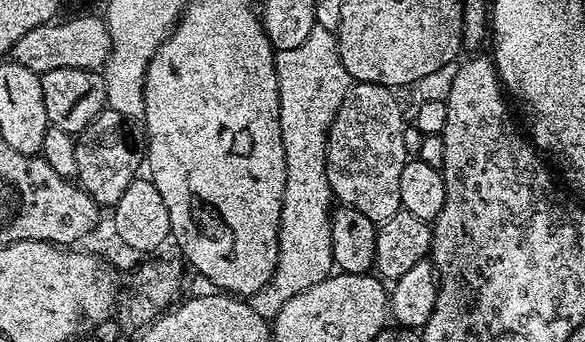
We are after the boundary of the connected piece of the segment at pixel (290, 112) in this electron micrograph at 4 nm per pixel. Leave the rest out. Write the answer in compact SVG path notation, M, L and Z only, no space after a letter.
M317 24L307 31L297 48L275 55L279 81L279 123L285 148L285 192L279 221L279 259L266 286L250 295L257 316L274 319L290 298L329 277L331 261L331 216L333 195L325 172L327 133L337 108L350 92L353 79L339 55L339 39Z

